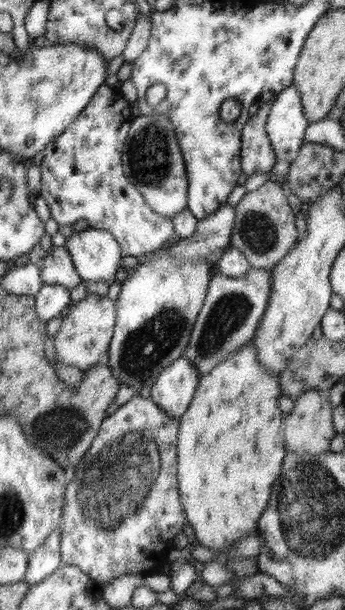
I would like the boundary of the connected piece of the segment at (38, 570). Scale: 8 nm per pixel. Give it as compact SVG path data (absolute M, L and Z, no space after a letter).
M56 529L42 547L29 555L30 567L25 573L25 579L23 580L25 583L29 586L36 586L41 581L55 575L56 570L63 566L59 546L60 529Z

